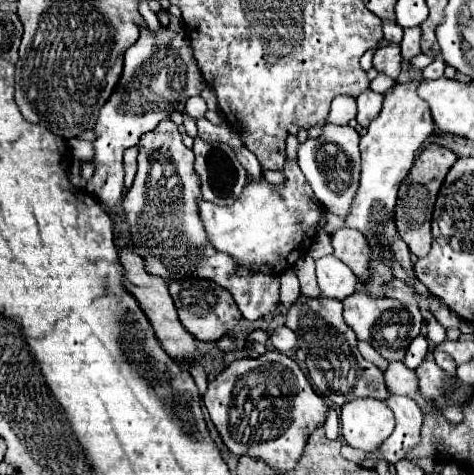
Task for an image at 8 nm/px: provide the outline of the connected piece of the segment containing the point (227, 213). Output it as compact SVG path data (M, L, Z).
M295 135L287 137L287 163L285 183L271 185L263 181L251 181L231 207L217 207L205 199L199 199L199 217L203 221L209 245L215 251L231 255L237 267L247 271L263 271L269 275L281 275L295 265L299 257L307 253L315 237L315 223L321 215L321 201L313 195L313 189L297 163L299 141Z

